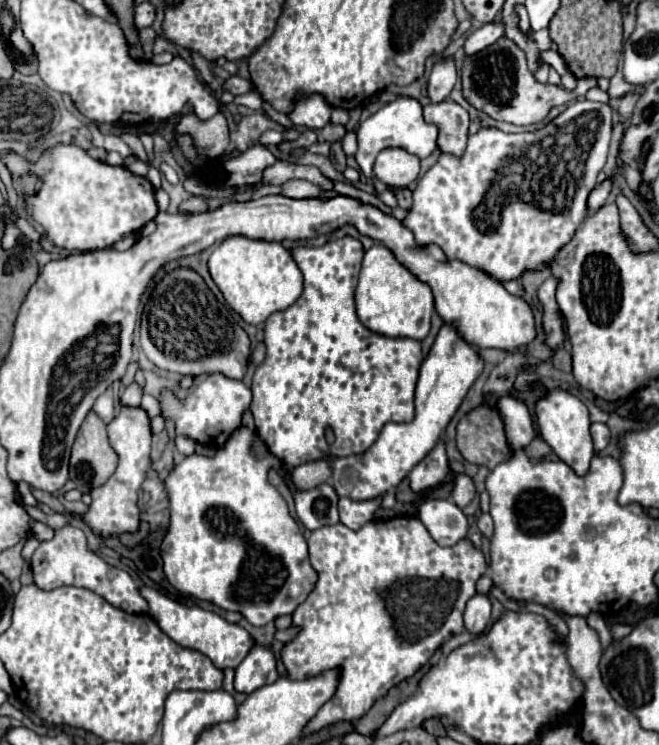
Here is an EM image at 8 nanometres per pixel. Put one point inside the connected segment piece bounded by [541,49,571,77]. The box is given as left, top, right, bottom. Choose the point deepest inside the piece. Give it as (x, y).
(553, 58)

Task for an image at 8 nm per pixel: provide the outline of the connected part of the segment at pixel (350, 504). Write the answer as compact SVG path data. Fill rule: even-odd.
M342 497L338 501L338 513L340 513L340 523L344 523L350 529L360 529L364 523L374 519L374 511L380 505L380 497L372 501L352 501L348 497Z

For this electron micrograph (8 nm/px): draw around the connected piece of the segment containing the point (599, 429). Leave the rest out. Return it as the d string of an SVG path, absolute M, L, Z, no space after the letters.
M592 423L590 433L592 433L592 439L594 439L596 453L602 451L610 443L610 429L608 429L606 423Z

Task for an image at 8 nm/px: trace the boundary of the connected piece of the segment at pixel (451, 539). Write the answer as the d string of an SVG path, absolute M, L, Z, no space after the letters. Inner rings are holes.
M428 499L420 505L418 519L426 525L432 539L442 547L452 547L468 533L468 519L450 499Z

